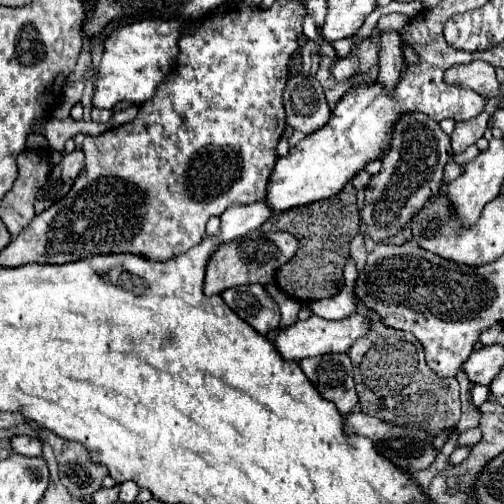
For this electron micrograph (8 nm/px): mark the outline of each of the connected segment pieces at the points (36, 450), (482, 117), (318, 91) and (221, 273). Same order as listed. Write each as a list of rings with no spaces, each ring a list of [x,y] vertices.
[[[14,436],[12,438],[12,448],[14,448],[14,452],[30,456],[30,458],[40,458],[42,456],[42,442],[38,438]]]
[[[486,100],[486,106],[484,106],[484,110],[478,116],[474,116],[472,120],[456,122],[454,132],[450,136],[454,154],[462,154],[468,146],[476,144],[476,140],[484,136],[484,132],[488,128],[488,120],[490,120],[492,112],[496,112],[496,110],[500,110],[498,100]]]
[[[292,76],[284,90],[286,122],[302,132],[312,134],[328,124],[332,112],[326,104],[322,86],[314,76]]]
[[[260,228],[228,244],[222,244],[220,252],[214,252],[208,262],[204,294],[206,296],[222,294],[224,290],[240,286],[240,284],[256,284],[256,282],[268,284],[274,280],[276,270],[296,254],[296,248],[298,248],[296,236],[288,232],[262,232]]]

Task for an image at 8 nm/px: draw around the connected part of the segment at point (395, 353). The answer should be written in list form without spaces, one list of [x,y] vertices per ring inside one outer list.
[[[376,320],[374,328],[352,344],[348,356],[352,358],[358,404],[364,414],[402,428],[424,428],[432,436],[458,424],[458,382],[456,378],[440,378],[428,368],[424,348],[416,336],[388,328]]]

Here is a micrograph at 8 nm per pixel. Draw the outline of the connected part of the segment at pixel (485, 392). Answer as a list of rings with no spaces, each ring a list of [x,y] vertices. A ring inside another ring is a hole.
[[[476,384],[474,386],[474,390],[472,390],[472,400],[474,400],[474,406],[478,408],[484,400],[488,400],[490,398],[490,390],[488,390],[488,386],[484,386],[484,384]]]

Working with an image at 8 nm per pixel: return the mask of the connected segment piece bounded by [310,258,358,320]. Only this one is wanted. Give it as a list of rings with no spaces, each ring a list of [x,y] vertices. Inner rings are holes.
[[[348,258],[348,264],[344,266],[344,288],[338,292],[336,298],[328,300],[318,300],[310,304],[310,310],[322,318],[332,318],[332,320],[344,320],[346,316],[354,314],[358,310],[356,294],[354,294],[354,284],[356,284],[356,266],[354,260]]]

